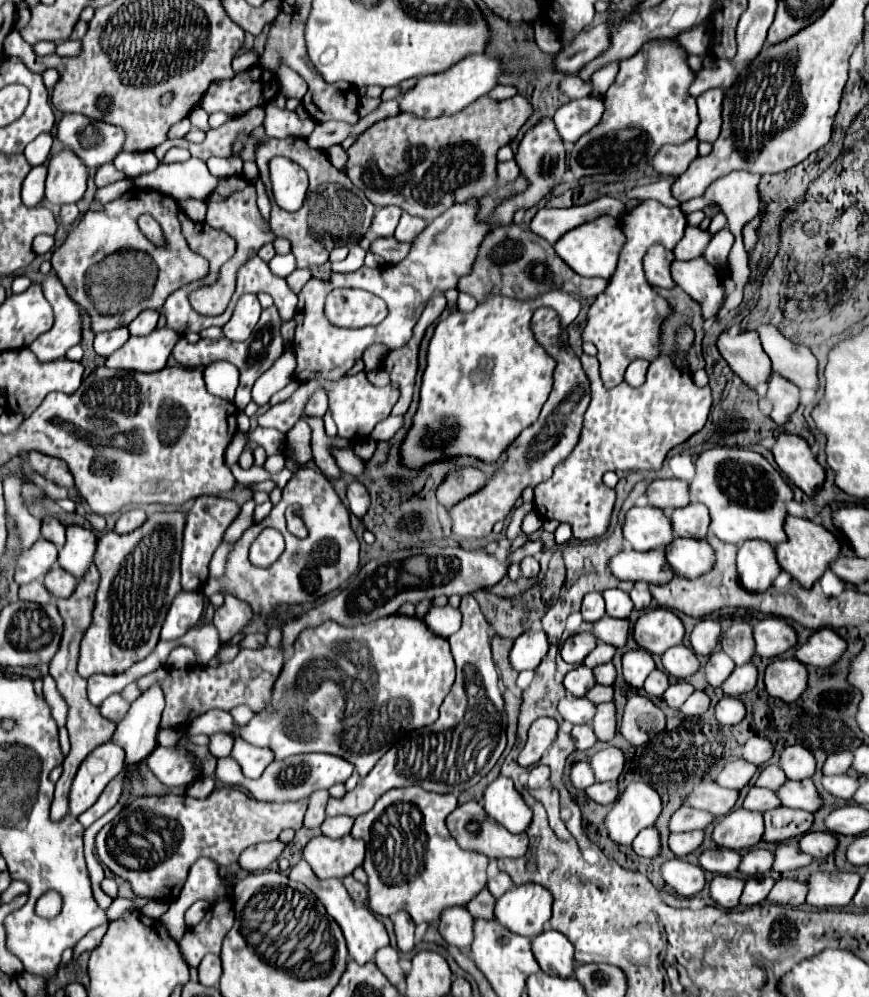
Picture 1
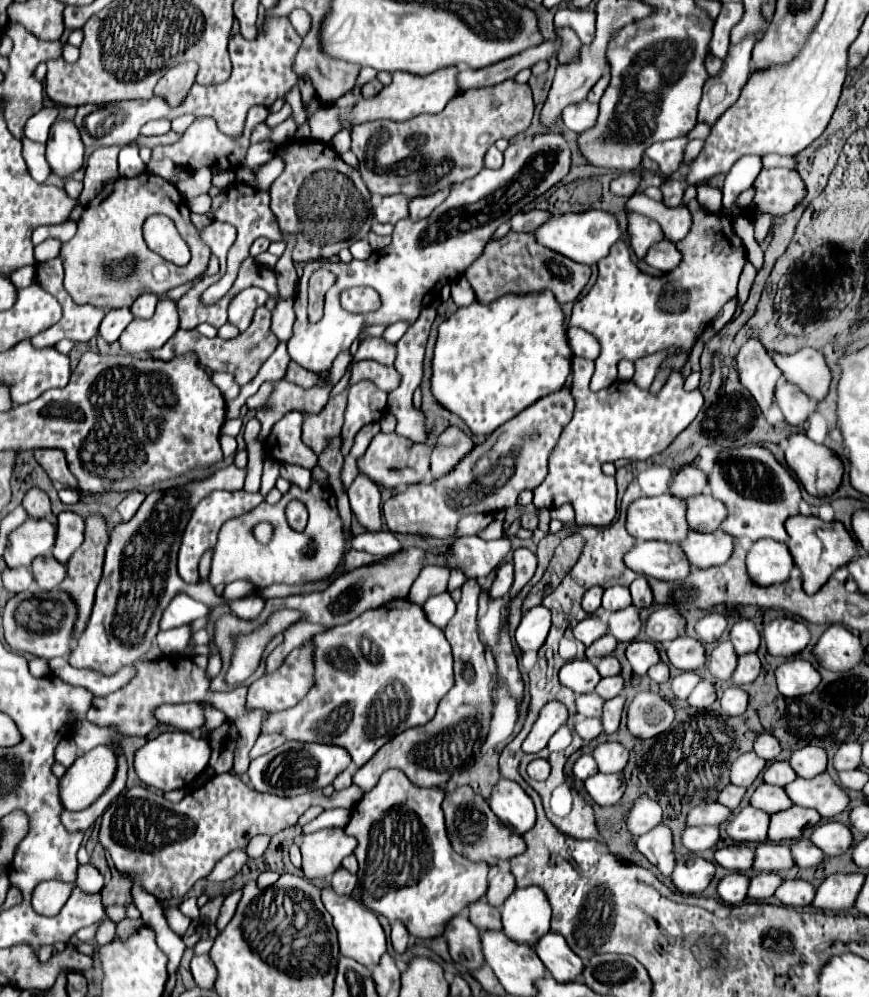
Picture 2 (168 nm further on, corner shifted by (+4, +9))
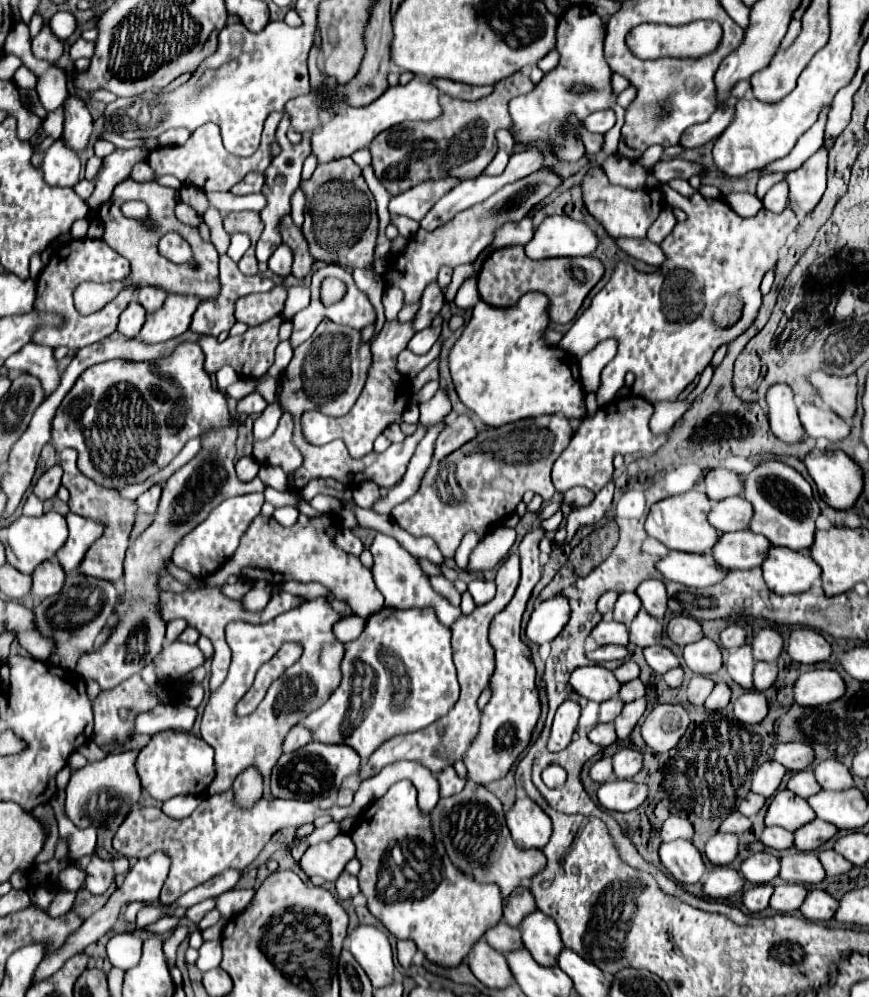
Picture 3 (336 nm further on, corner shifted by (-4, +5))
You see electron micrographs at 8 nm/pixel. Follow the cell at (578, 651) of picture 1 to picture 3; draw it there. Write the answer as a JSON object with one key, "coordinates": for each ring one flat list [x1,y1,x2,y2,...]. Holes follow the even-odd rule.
{"coordinates":[[603,619,593,631,591,635,595,637,597,645,627,645,629,643,629,631,625,625,613,621,613,619]]}

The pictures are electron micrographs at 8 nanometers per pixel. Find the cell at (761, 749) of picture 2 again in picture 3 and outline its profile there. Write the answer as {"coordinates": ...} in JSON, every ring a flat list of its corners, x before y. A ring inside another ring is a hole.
{"coordinates":[[783,743,775,751,775,761,789,767,789,771,803,771,813,765,815,753,807,743]]}

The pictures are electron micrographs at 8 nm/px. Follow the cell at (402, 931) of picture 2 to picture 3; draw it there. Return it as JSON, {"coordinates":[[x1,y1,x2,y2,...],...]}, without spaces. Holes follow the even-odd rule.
{"coordinates":[[397,941,397,959,399,959,401,967,407,969,411,965,415,951,417,951,417,947,413,941]]}

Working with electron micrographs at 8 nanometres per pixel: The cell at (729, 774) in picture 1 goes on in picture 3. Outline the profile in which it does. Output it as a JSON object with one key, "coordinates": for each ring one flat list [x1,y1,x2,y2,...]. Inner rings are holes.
{"coordinates":[[767,761,763,763,755,775,753,775,753,781,751,781,751,791,753,793,759,793,763,797,773,797,777,787,781,785,783,777,787,773,787,767,783,767,781,763,777,761]]}

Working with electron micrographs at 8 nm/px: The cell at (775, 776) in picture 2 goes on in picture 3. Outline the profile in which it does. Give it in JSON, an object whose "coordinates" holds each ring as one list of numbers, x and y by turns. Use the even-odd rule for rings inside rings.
{"coordinates":[[805,769,805,771,797,771,797,773,791,775,791,779,787,783,787,789,791,789,795,795,799,795,803,799,809,799,811,795,821,791,821,785,817,783,813,771]]}

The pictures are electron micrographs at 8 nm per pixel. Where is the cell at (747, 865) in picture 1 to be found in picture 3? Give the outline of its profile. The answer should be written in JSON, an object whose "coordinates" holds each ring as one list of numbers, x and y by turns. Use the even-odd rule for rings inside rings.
{"coordinates":[[789,853,781,859,781,875,787,883,821,883,827,873,817,857,817,853]]}

